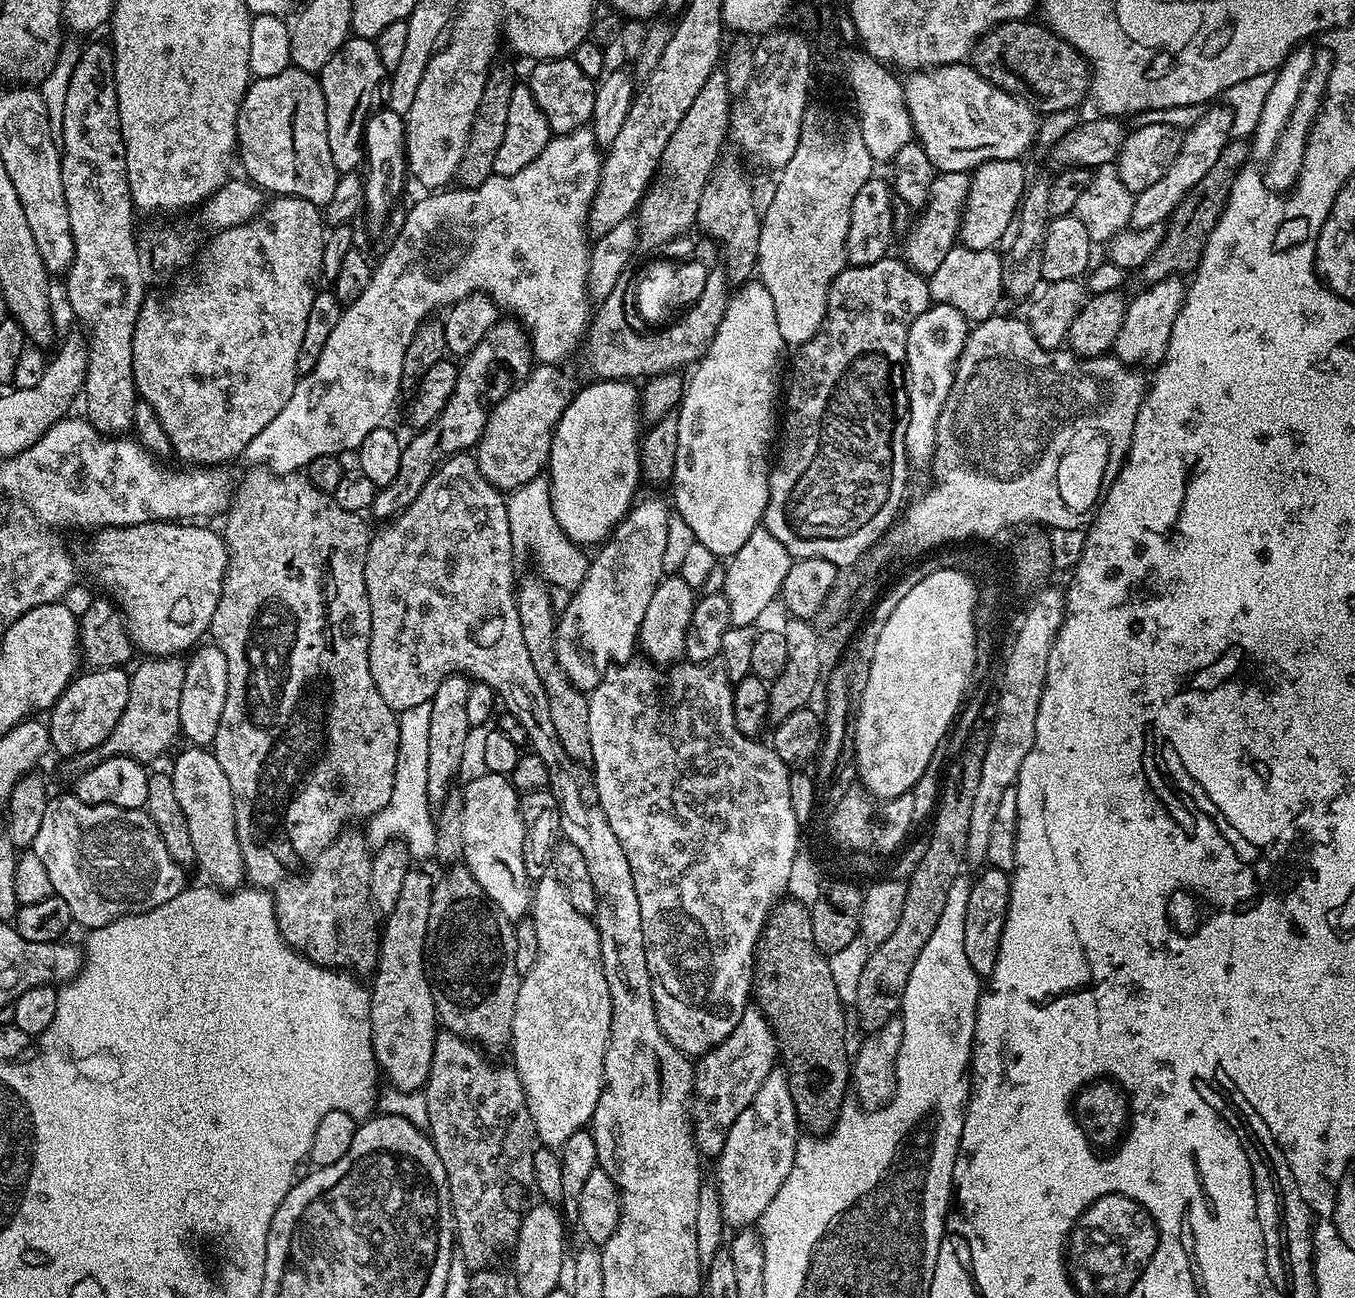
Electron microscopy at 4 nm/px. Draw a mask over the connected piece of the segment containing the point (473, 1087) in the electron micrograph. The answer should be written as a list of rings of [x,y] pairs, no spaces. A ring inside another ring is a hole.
[[[447,1030],[437,1031],[434,1054],[430,1058],[430,1074],[422,1089],[428,1115],[426,1131],[448,1175],[454,1244],[458,1255],[473,1273],[491,1269],[495,1265],[492,1263],[496,1255],[499,1252],[507,1253],[516,1243],[522,1215],[520,1203],[528,1188],[530,1192],[533,1187],[534,1154],[538,1147],[534,1122],[526,1106],[524,1087],[515,1067],[507,1063],[491,1064],[483,1055],[487,1056],[477,1045],[462,1039],[458,1034]]]

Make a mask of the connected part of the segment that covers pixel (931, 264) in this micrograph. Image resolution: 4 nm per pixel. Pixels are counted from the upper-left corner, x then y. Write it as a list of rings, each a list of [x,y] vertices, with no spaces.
[[[939,173],[932,183],[928,194],[928,203],[915,217],[915,224],[908,236],[902,240],[904,253],[902,259],[909,264],[919,276],[925,278],[938,270],[938,265],[946,259],[952,248],[957,247],[960,218],[964,210],[964,199],[968,197],[969,173]]]

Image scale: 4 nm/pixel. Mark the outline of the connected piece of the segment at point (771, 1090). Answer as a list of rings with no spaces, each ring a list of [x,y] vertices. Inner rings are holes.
[[[777,1066],[768,1075],[768,1080],[762,1082],[750,1106],[738,1114],[738,1122],[730,1126],[730,1134],[726,1134],[726,1142],[714,1160],[714,1183],[721,1198],[722,1218],[729,1229],[744,1230],[755,1225],[766,1206],[770,1206],[774,1194],[782,1190],[782,1182],[786,1182],[786,1174],[790,1174],[794,1166],[796,1128],[798,1132],[788,1073]]]

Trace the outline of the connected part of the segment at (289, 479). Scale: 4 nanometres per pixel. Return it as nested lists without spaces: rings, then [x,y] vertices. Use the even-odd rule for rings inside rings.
[[[252,466],[247,469],[244,481],[237,483],[234,488],[234,495],[228,505],[226,515],[223,517],[224,528],[222,535],[224,544],[228,548],[228,569],[224,571],[224,585],[218,598],[218,606],[214,610],[214,618],[210,629],[210,636],[213,636],[215,647],[226,654],[226,674],[228,675],[228,685],[226,686],[226,706],[222,706],[222,718],[218,722],[218,734],[214,741],[214,751],[218,758],[218,766],[222,766],[222,771],[226,773],[227,780],[230,781],[230,790],[234,794],[234,822],[236,823],[236,833],[238,834],[238,846],[242,846],[242,862],[244,863],[244,875],[249,885],[261,890],[275,889],[281,880],[285,879],[286,874],[291,868],[296,868],[300,863],[311,862],[316,859],[326,846],[330,846],[336,841],[336,837],[349,827],[351,820],[367,821],[374,813],[382,810],[390,798],[391,787],[394,786],[395,762],[398,755],[399,742],[399,722],[397,713],[393,712],[386,702],[382,702],[382,694],[374,686],[374,678],[370,674],[370,658],[368,657],[368,643],[370,642],[370,598],[366,594],[366,578],[364,577],[364,567],[366,566],[366,550],[370,539],[370,527],[364,521],[365,517],[358,512],[342,510],[338,506],[335,495],[327,492],[320,492],[309,482],[307,475],[300,472],[288,472],[285,476],[277,476],[275,472],[268,471],[263,466]]]

